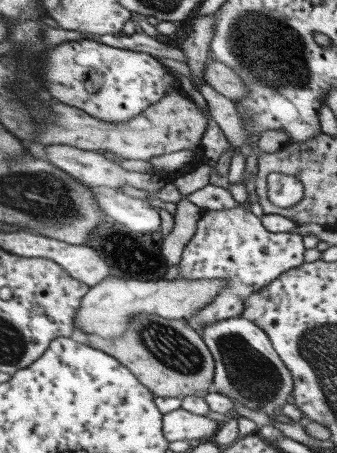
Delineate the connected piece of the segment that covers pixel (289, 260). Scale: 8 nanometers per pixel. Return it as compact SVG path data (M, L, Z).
M242 182L237 184L230 184L228 190L238 203L236 208L228 210L205 210L197 224L197 229L190 239L190 242L184 247L181 261L177 267L179 274L177 278L180 280L226 280L226 287L220 290L216 295L216 299L206 305L204 309L198 309L198 313L194 313L188 324L197 333L202 334L202 330L206 325L226 320L229 318L240 317L244 314L244 304L252 294L256 294L258 290L264 289L272 280L280 277L284 271L288 271L305 262L305 248L302 243L302 235L290 232L268 232L261 223L261 217L252 213L252 211L244 206L247 199L246 187Z

